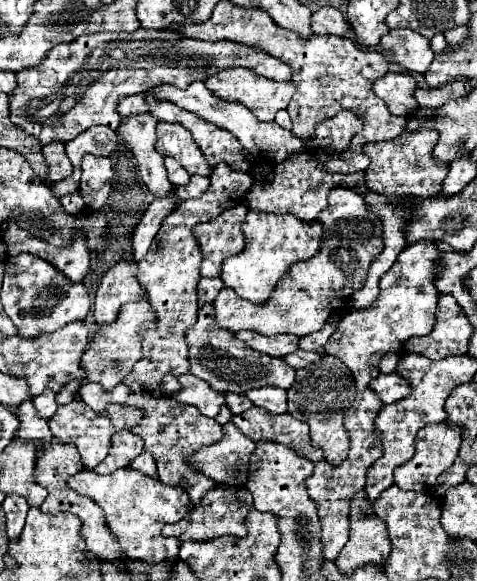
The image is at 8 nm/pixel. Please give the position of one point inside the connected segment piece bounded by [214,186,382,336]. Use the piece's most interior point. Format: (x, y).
(304, 299)

